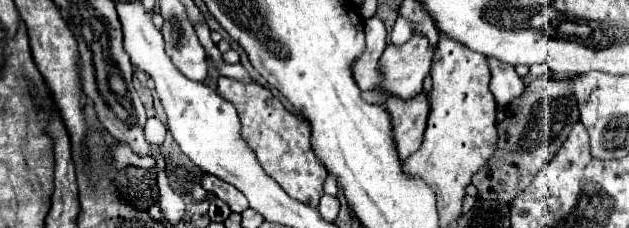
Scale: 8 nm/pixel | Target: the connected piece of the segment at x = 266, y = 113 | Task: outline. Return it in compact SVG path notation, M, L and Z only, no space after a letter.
M218 77L216 91L230 101L242 123L242 137L256 153L260 167L270 175L292 199L298 199L310 207L318 207L320 197L324 195L322 185L328 177L328 171L314 157L310 147L310 123L302 117L292 115L266 87L252 83L238 83L236 79Z

